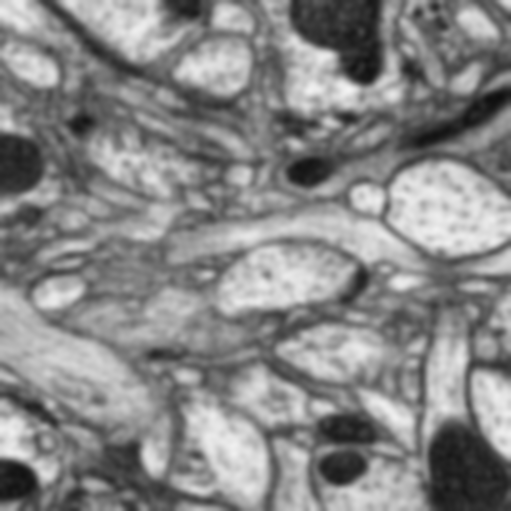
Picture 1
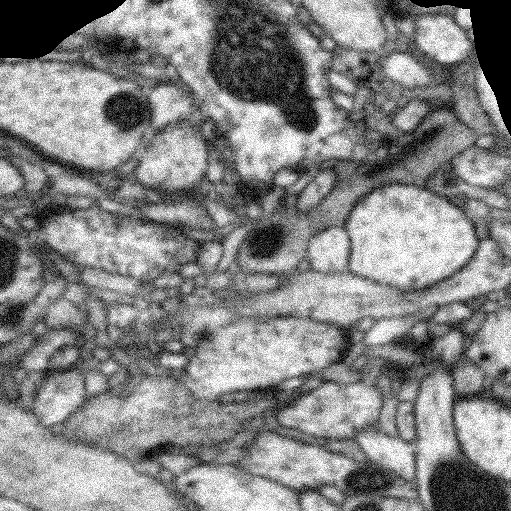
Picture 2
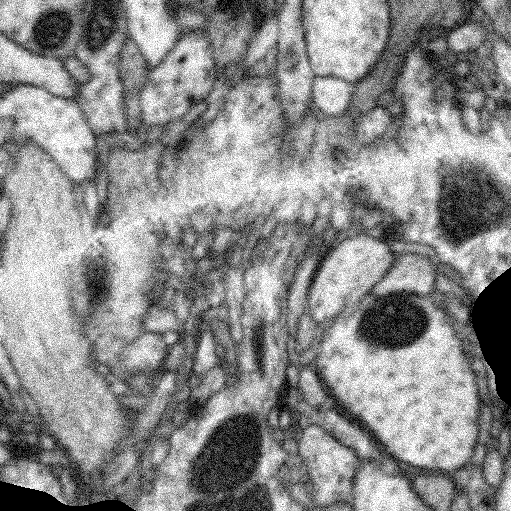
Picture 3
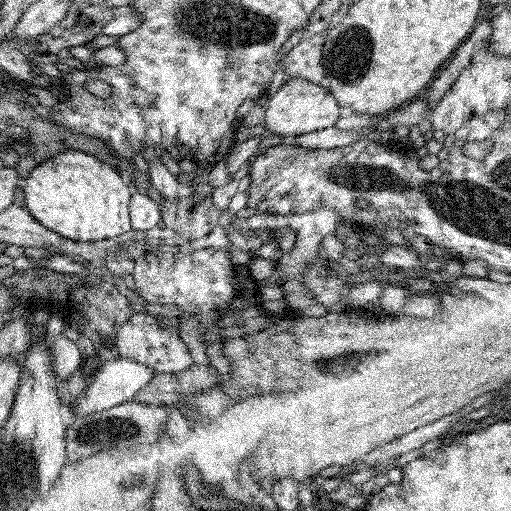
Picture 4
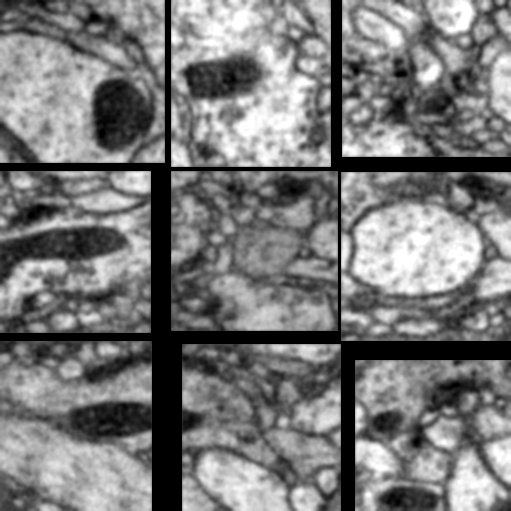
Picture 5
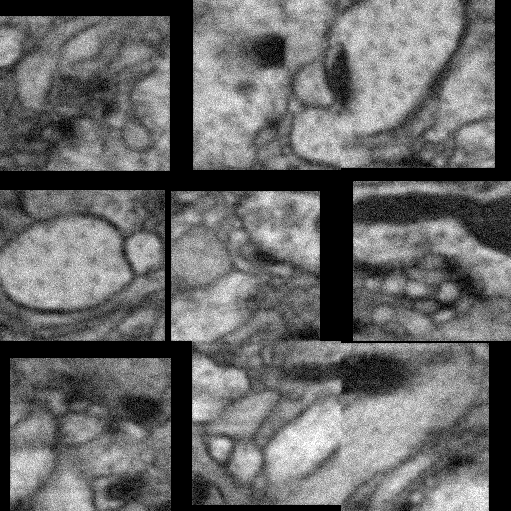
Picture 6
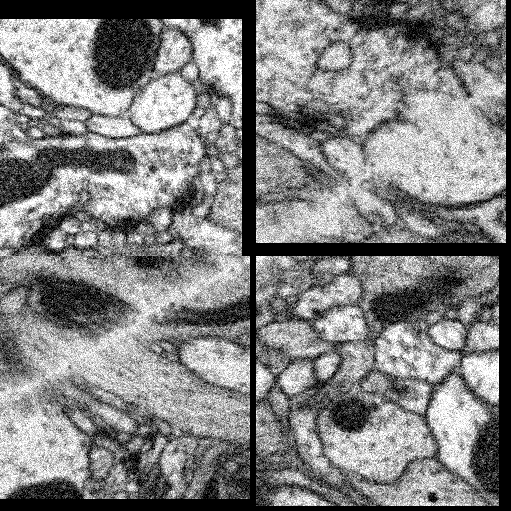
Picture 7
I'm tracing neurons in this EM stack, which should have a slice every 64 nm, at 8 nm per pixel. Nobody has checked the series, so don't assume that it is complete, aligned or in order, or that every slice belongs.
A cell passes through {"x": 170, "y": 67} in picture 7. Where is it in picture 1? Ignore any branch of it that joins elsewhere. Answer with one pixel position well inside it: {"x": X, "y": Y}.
{"x": 230, "y": 17}

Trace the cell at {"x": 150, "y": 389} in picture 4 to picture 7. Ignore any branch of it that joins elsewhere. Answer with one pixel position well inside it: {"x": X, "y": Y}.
{"x": 296, "y": 336}

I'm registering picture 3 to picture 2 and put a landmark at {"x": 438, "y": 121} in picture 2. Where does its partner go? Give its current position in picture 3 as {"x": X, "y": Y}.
{"x": 457, "y": 10}

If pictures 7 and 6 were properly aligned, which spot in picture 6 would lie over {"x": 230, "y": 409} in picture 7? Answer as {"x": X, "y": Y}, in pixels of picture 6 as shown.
{"x": 314, "y": 489}

